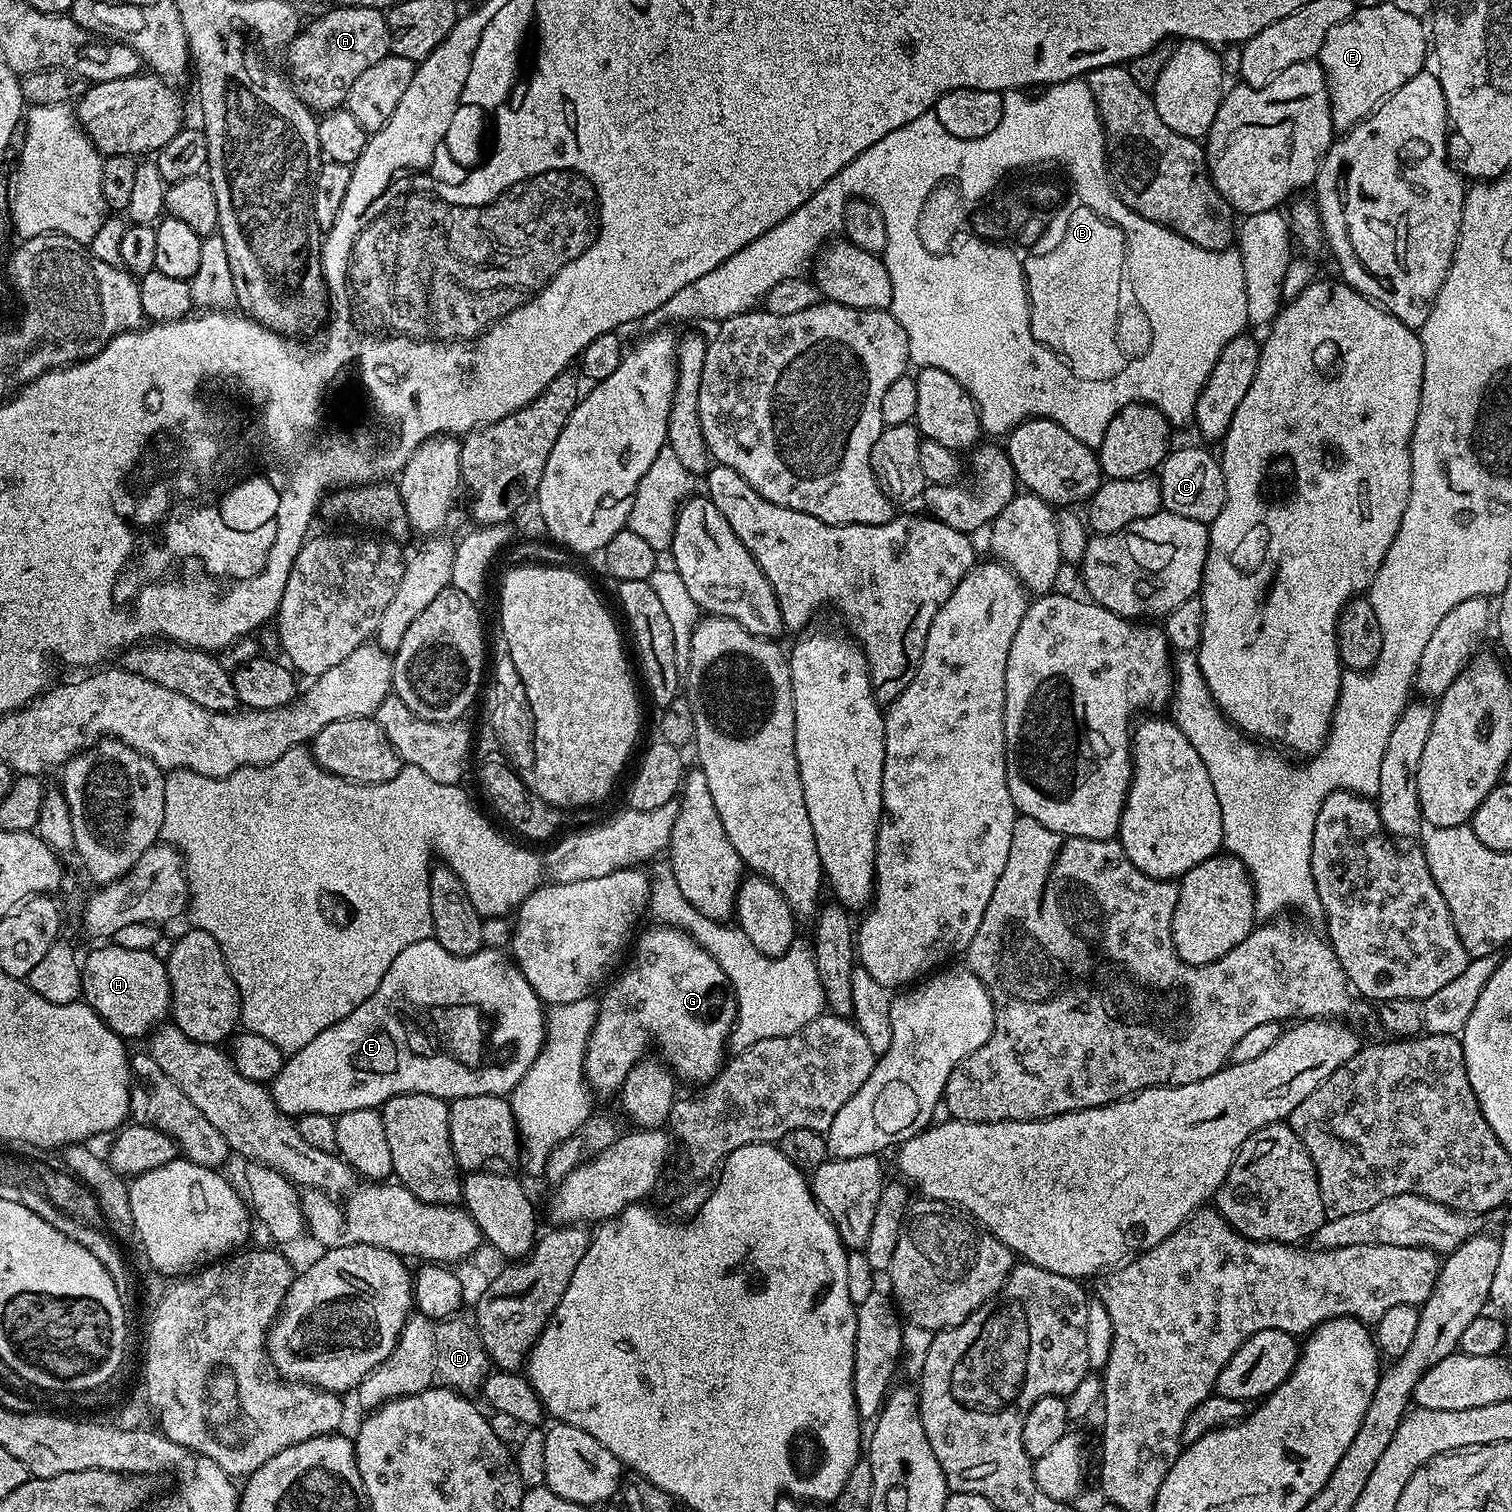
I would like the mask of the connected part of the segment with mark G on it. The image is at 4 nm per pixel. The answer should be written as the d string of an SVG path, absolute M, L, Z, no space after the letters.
M655 927L646 929L644 933L641 931L635 937L632 961L623 965L624 973L603 989L604 997L599 997L596 1021L584 1055L584 1078L593 1093L615 1097L626 1074L630 1074L639 1060L645 1059L647 1052L644 1051L651 1044L661 1052L663 1063L680 1082L689 1080L699 1086L707 1085L716 1079L726 1063L724 1048L729 1047L728 1036L736 1021L736 995L730 978L726 978L722 966L718 966L718 962L681 928Z

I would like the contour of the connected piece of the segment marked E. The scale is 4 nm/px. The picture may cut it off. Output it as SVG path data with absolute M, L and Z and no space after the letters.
M436 939L414 942L390 962L390 970L378 982L378 990L362 1002L362 1006L355 1008L346 1018L342 1018L336 1024L330 1025L318 1038L306 1042L302 1050L291 1053L285 1059L282 1070L270 1082L270 1091L278 1110L282 1110L287 1116L299 1118L306 1114L326 1114L330 1117L338 1117L350 1110L366 1110L367 1108L379 1109L390 1098L402 1094L430 1094L446 1101L454 1101L467 1096L502 1096L507 1097L522 1082L526 1070L538 1058L538 1054L544 1045L544 1029L546 1027L546 1005L544 1001L534 994L530 982L520 973L520 967L516 965L511 955L503 956L501 949L496 946L479 948L469 956L459 956L450 950L446 950Z

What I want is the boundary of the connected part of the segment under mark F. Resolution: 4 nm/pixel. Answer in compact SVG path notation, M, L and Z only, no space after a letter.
M1388 2L1369 8L1356 8L1351 18L1338 22L1338 26L1334 26L1330 34L1326 34L1326 42L1322 42L1318 57L1328 83L1333 129L1340 134L1349 132L1359 120L1372 115L1390 94L1394 94L1394 90L1406 86L1406 82L1410 82L1414 74L1425 71L1424 59L1427 56L1429 59L1430 40L1426 35L1426 24L1414 13Z

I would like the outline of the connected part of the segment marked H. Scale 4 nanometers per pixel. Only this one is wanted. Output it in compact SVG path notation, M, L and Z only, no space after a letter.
M104 942L82 960L80 991L83 1003L89 1004L122 1038L147 1037L157 1026L165 1023L172 1006L172 987L168 981L165 961L146 950L126 950Z

